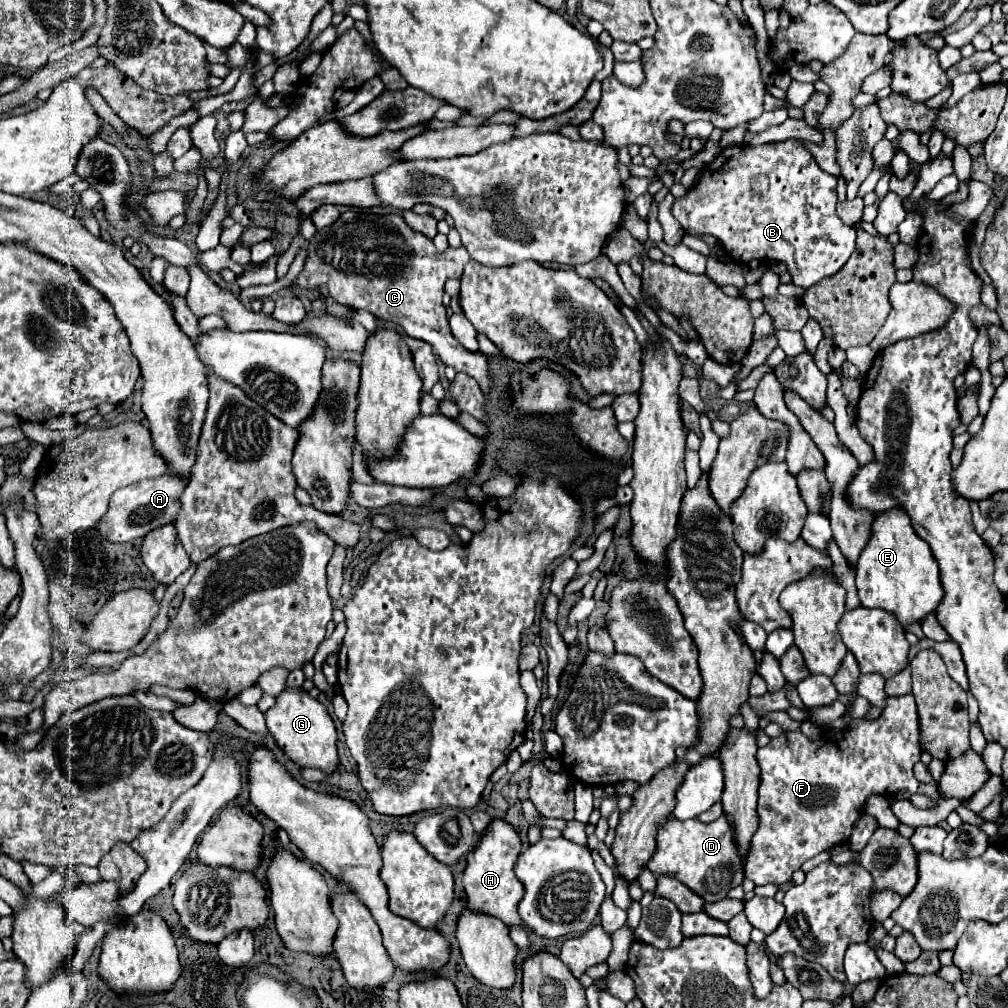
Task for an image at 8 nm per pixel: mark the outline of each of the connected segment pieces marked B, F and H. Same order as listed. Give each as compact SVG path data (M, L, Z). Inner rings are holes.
M794 139L758 147L736 145L722 149L716 159L704 167L698 185L690 189L686 197L674 201L672 215L690 235L714 235L736 263L748 263L750 259L764 263L784 261L792 275L792 283L804 289L838 273L856 245L854 227L844 225L836 215L836 177L822 171L810 151Z
M912 693L890 697L886 707L878 719L856 719L844 717L842 733L826 733L824 739L810 741L800 729L782 733L772 739L770 745L758 749L760 763L760 799L758 799L758 831L750 841L750 849L746 853L746 877L754 881L754 885L784 885L792 879L792 873L800 869L800 865L812 859L816 853L828 851L838 843L846 843L852 831L852 825L862 817L866 799L874 795L892 797L900 791L909 794L922 793L932 799L939 799L940 794L935 781L921 784L916 781L912 767L920 761L920 721L916 715L916 701Z
M498 817L490 821L478 847L470 851L466 857L464 891L466 891L466 901L470 909L494 915L502 919L506 925L522 925L522 919L516 907L524 895L524 887L520 885L520 879L514 875L514 863L518 859L520 845L522 845L520 837L508 821Z

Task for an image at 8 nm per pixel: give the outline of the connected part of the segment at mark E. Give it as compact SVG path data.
M892 507L888 513L876 513L872 535L856 563L856 587L864 607L886 609L894 613L902 625L920 621L940 603L944 593L938 581L936 559L928 545L916 537L904 509Z

